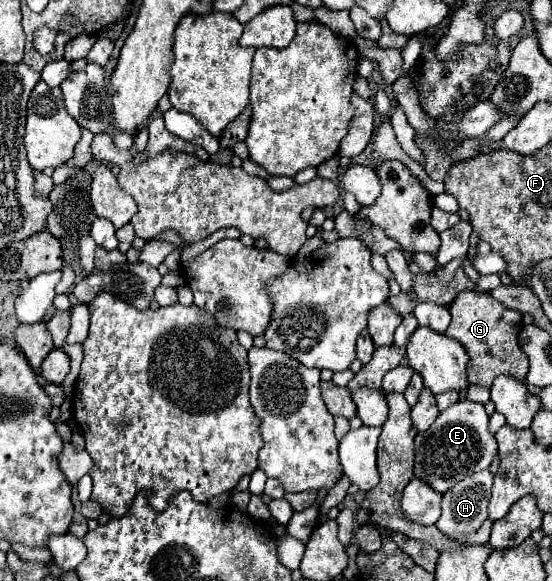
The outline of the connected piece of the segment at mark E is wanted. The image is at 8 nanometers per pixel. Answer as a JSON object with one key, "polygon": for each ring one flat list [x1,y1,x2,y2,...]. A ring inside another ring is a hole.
{"polygon":[[461,399,449,409,441,411,435,423,415,437,415,477,427,481,427,485,431,485,431,489,437,493,445,493,457,481,487,469,497,455,497,443,487,431,487,425,489,415,485,413,485,407,467,399]]}

